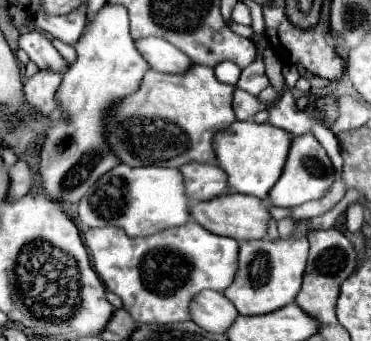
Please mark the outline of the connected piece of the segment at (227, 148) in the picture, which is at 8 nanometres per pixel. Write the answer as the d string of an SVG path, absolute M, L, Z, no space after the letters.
M233 122L227 130L219 130L213 138L213 150L217 156L219 168L227 172L227 184L229 190L257 196L257 198L267 198L269 190L273 184L279 180L287 150L291 144L291 134L275 128L271 124L257 124L257 122Z

